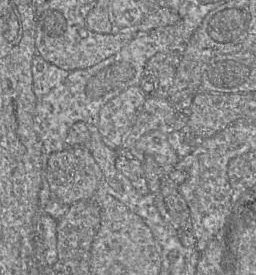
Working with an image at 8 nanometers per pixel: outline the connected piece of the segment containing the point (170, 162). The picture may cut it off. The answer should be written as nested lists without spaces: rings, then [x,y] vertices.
[[[152,131],[143,135],[135,144],[136,150],[145,156],[153,156],[155,160],[164,166],[170,179],[179,185],[187,179],[185,171],[175,169],[180,160],[167,140],[167,135],[160,131]]]

